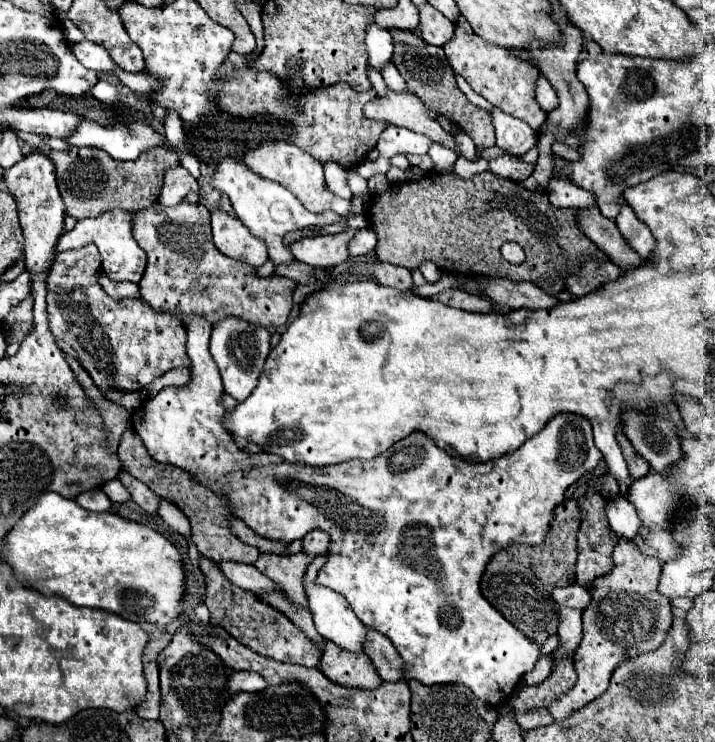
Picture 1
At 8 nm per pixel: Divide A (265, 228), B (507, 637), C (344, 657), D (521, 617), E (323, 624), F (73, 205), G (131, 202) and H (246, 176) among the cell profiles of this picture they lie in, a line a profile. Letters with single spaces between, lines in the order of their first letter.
A H
B
C
D
E
F G

